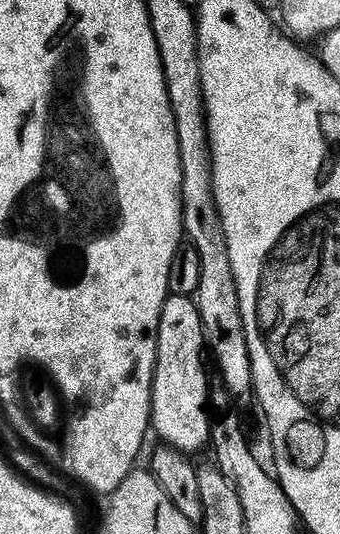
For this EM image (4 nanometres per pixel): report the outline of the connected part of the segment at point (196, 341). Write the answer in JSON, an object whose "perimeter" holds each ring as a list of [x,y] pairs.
{"perimeter":[[[168,293],[163,301],[155,349],[155,371],[151,385],[150,429],[175,450],[191,452],[208,445],[212,420],[209,417],[209,377],[203,367],[205,341],[201,316],[194,301],[183,294]]]}

